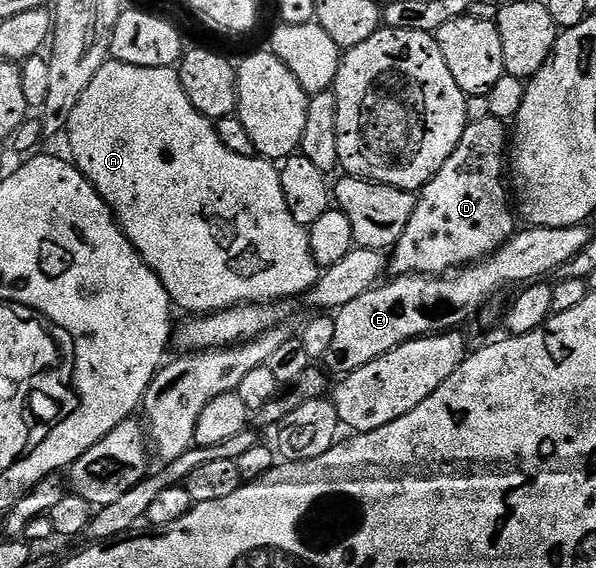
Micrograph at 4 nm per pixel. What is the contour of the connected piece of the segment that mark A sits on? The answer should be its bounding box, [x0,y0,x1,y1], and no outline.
[64,58,320,314]

